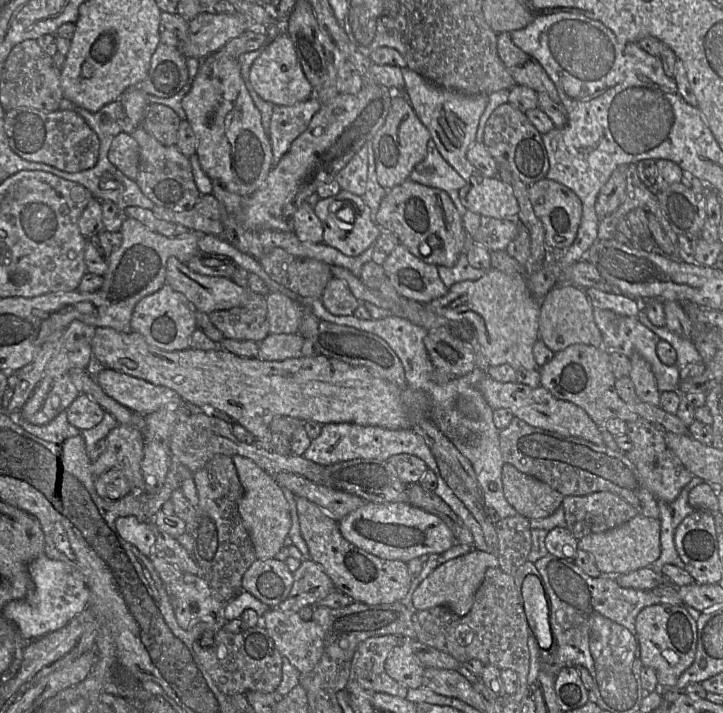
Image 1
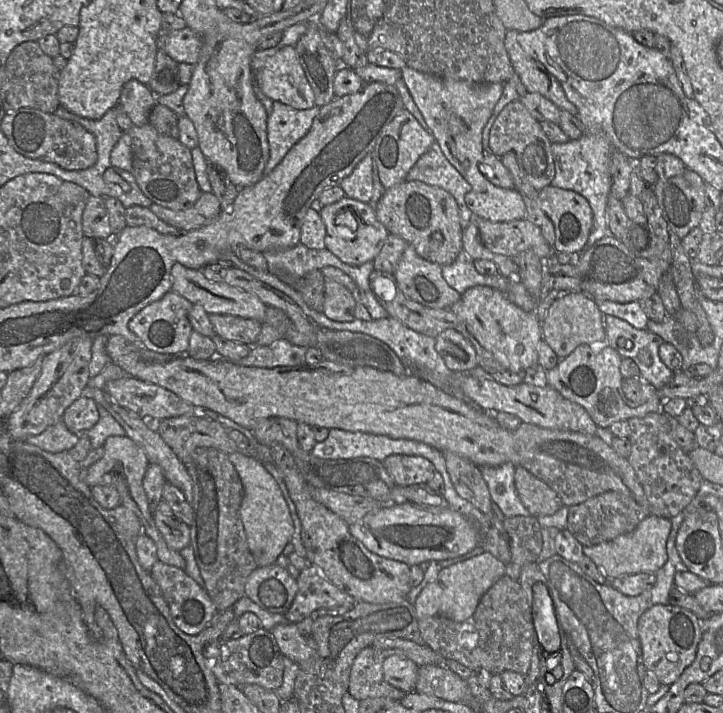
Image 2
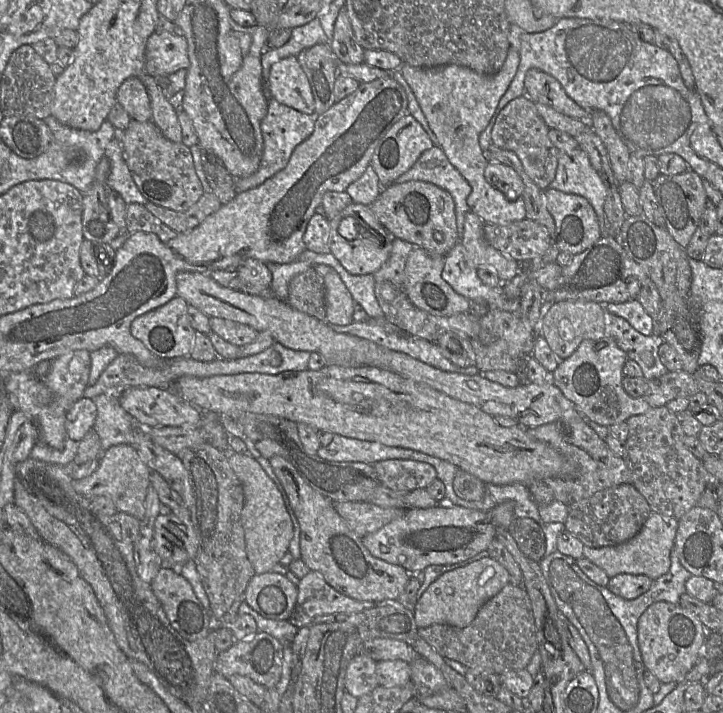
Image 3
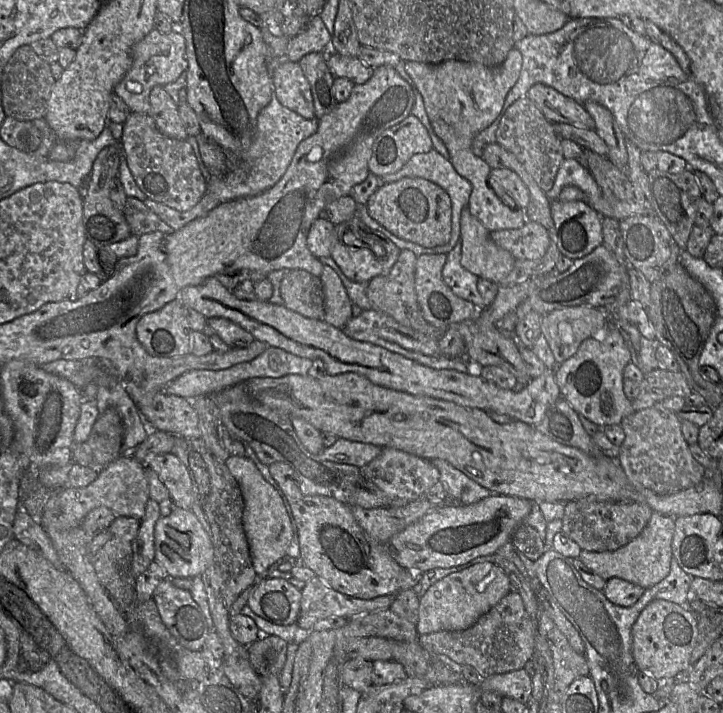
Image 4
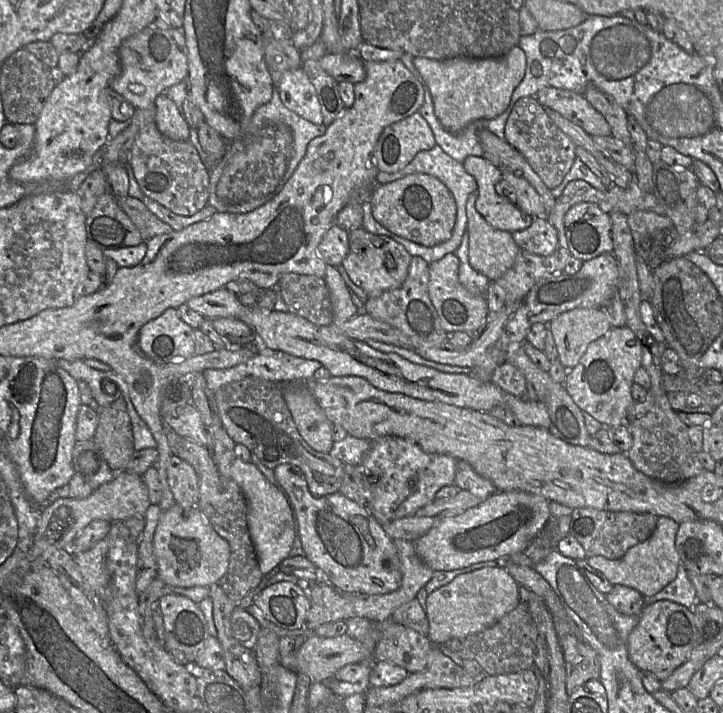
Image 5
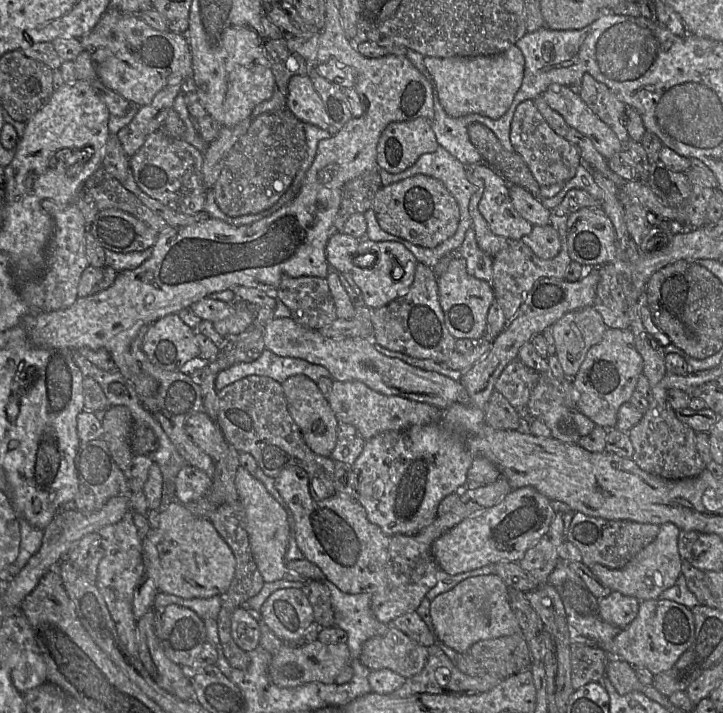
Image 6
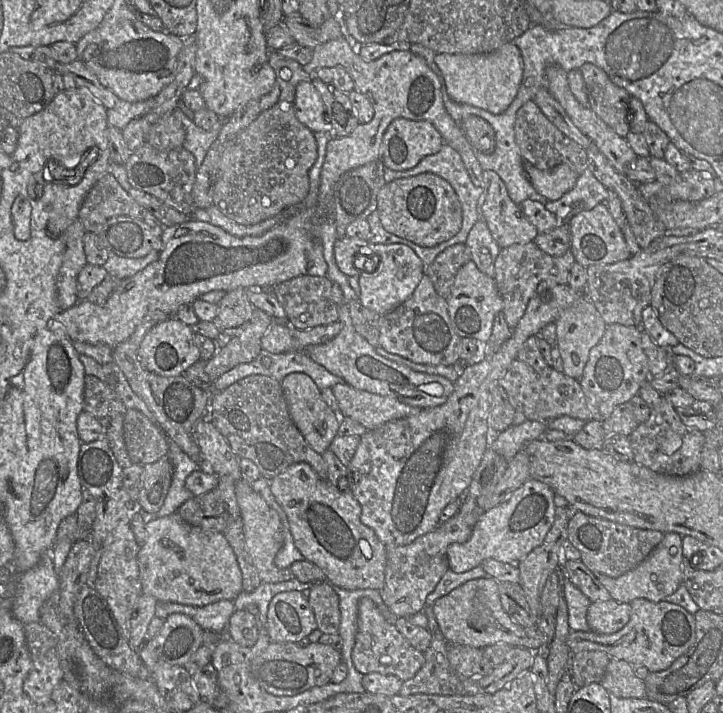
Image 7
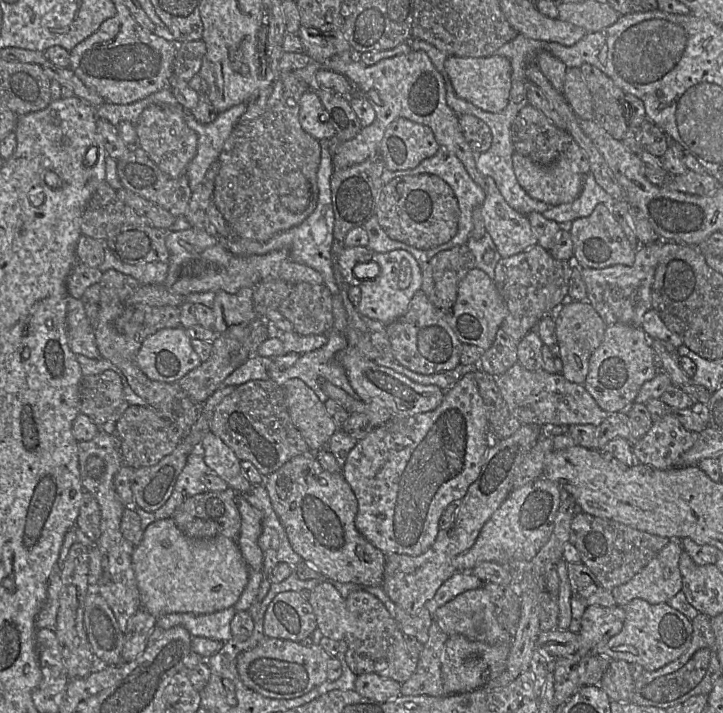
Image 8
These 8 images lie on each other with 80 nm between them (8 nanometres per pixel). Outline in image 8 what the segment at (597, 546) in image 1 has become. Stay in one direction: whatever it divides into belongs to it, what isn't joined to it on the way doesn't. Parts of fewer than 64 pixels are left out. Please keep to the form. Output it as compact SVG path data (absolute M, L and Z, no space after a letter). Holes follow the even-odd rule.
M670 539L631 580L613 588L617 605L625 606L636 598L650 604L667 603L682 590L679 559L683 550L681 539Z

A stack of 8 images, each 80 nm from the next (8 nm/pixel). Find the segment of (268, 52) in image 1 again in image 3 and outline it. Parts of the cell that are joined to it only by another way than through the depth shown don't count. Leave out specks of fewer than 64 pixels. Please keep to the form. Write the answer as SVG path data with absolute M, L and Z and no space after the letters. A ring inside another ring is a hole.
M290 56L274 62L267 87L280 104L305 114L315 112L311 85L297 57Z

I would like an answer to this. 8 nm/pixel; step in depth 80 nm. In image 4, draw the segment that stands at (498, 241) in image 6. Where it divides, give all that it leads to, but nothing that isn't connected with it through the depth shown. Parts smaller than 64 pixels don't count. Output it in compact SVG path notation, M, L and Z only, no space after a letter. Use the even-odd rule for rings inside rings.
M468 205L462 209L461 213L461 241L461 264L479 278L499 283L512 271L516 259L510 252L501 248L492 240L491 232L470 212Z

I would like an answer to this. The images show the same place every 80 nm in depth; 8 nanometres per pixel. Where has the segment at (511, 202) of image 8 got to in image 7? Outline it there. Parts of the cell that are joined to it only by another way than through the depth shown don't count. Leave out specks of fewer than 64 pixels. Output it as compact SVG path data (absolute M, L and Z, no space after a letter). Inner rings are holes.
M411 44L410 51L415 55L423 57L430 69L437 75L441 84L441 94L445 109L457 123L461 124L461 122L466 117L474 115L484 119L492 126L495 132L495 149L493 153L486 154L482 152L476 152L476 158L479 161L482 169L492 170L500 176L506 186L509 197L517 205L520 205L525 200L535 200L542 203L543 205L546 205L549 200L534 189L526 175L523 167L523 158L515 141L515 120L517 107L515 109L515 105L510 104L510 106L504 112L500 114L493 114L478 107L455 102L449 97L446 91L443 74L434 62L436 53L430 48L427 48L421 44Z

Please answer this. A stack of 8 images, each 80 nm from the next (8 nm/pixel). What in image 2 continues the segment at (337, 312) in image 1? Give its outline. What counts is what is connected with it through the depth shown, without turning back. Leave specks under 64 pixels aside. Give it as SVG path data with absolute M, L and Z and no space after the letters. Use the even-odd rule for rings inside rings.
M325 279L323 313L329 319L339 322L354 320L357 302L355 295L344 285Z

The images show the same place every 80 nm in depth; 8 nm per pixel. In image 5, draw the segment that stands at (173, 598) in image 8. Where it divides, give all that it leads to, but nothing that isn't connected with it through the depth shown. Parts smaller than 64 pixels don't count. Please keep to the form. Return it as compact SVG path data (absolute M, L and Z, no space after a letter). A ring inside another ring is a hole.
M175 503L170 509L162 511L159 522L156 526L153 538L154 555L157 563L157 576L163 580L166 584L177 587L193 587L193 586L205 586L209 587L211 584L217 582L222 576L225 575L228 569L229 557L230 557L230 546L228 542L223 539L211 526L209 521L206 519L204 514L196 506L192 508L184 508L179 504Z

